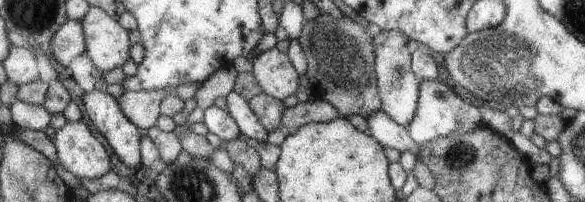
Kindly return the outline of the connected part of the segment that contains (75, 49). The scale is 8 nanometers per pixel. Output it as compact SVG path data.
M78 20L65 22L53 35L50 41L50 52L58 64L65 68L78 55L85 53L82 25Z

